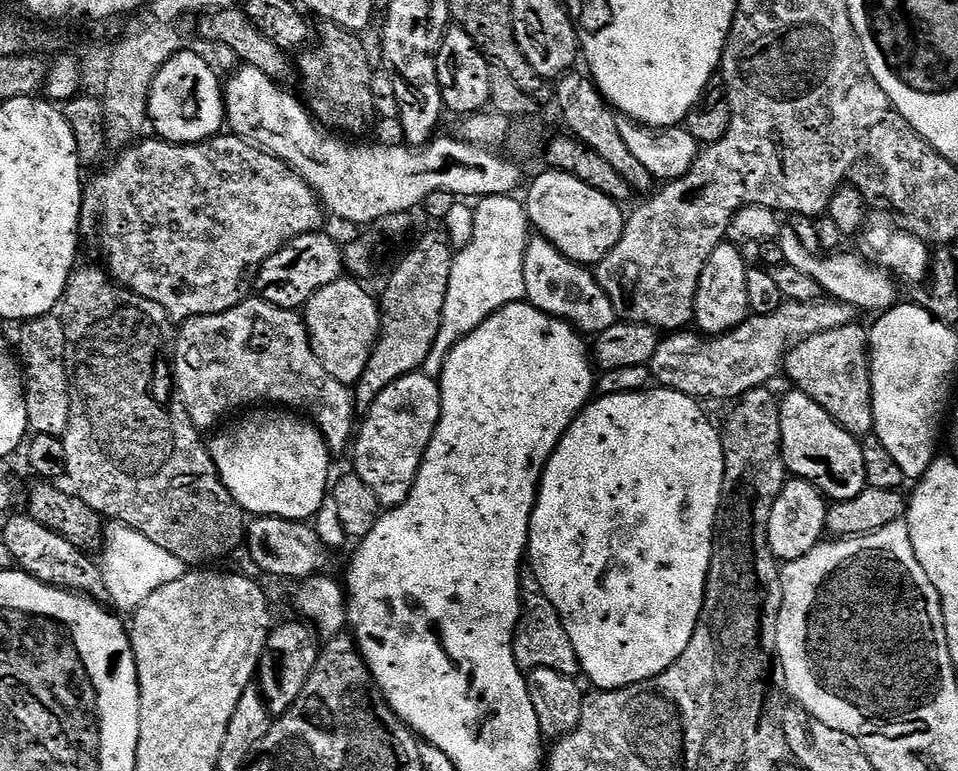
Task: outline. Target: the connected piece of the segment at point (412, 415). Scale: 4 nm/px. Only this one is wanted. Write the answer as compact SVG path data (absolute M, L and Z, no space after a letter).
M418 371L398 378L398 382L386 386L386 390L382 390L382 394L378 394L378 398L374 398L374 402L363 413L354 436L354 447L351 449L352 456L356 459L354 472L362 478L362 482L366 482L366 486L370 486L370 490L374 490L374 498L378 498L381 509L396 508L406 502L418 478L418 470L430 446L430 438L434 438L441 410L439 383L433 377L425 376L423 371Z

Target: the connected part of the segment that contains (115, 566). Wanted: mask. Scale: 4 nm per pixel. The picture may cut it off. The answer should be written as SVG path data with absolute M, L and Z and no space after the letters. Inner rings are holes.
M109 523L102 532L102 549L104 548L104 581L108 590L108 597L119 613L131 614L135 612L154 590L166 586L166 582L174 582L174 578L182 578L186 565L170 550L162 550L155 542L150 542L146 534L138 534L138 530L127 528L125 524Z

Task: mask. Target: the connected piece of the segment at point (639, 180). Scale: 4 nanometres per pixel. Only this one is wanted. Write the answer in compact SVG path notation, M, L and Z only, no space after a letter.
M580 70L566 72L554 84L554 105L556 104L565 126L568 127L565 129L577 140L590 146L590 150L599 154L615 173L622 174L622 178L626 178L626 182L633 190L637 193L644 191L647 193L654 184L650 170L646 170L646 166L642 166L642 162L638 162L638 158L634 158L634 154L627 149L626 142L623 141L622 134L618 131L619 117L612 105L596 88L596 81L591 75L581 72Z

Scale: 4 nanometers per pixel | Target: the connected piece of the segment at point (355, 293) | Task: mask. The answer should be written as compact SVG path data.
M341 278L322 286L318 294L308 299L302 309L304 325L310 338L310 346L326 366L329 374L334 374L338 382L355 386L366 370L366 362L374 350L380 336L380 306L375 295L371 296L356 278Z

